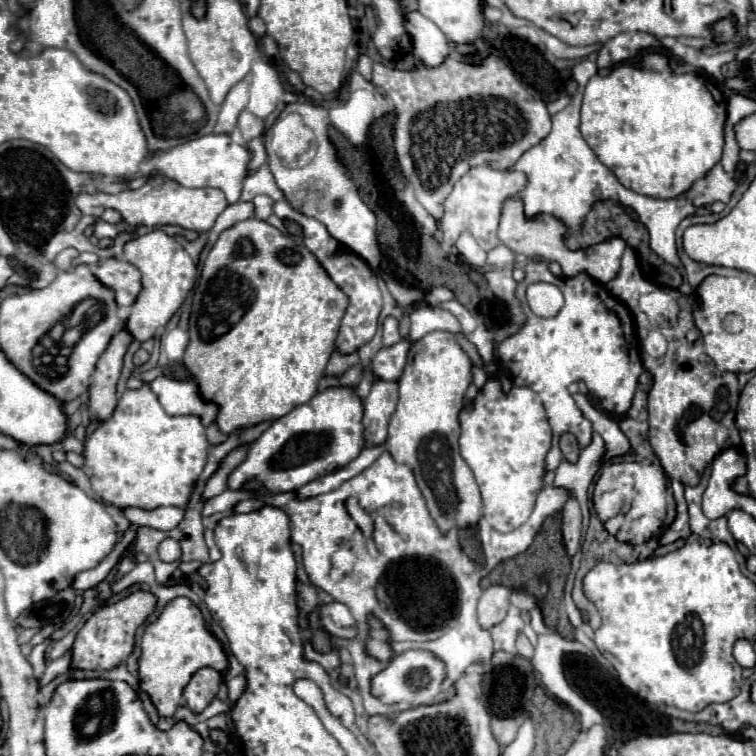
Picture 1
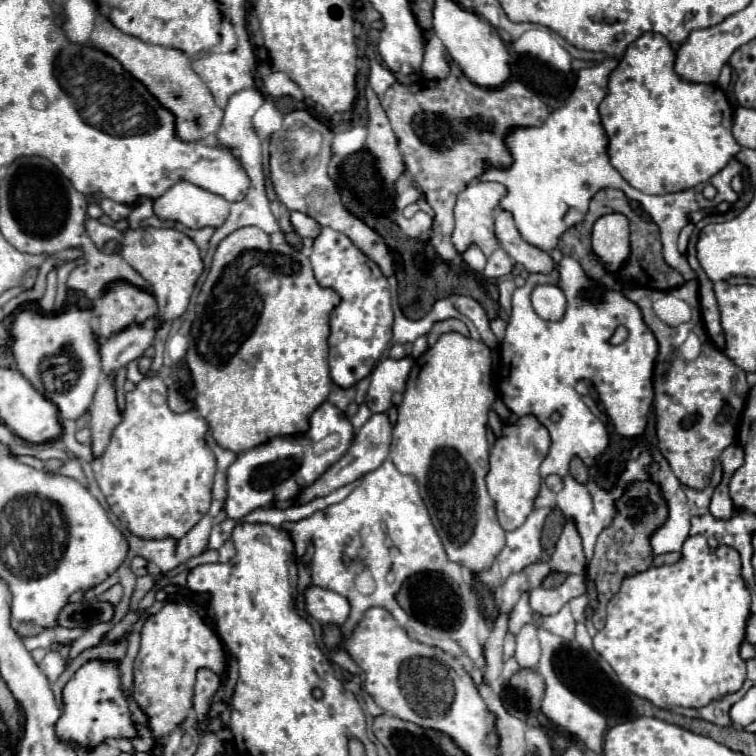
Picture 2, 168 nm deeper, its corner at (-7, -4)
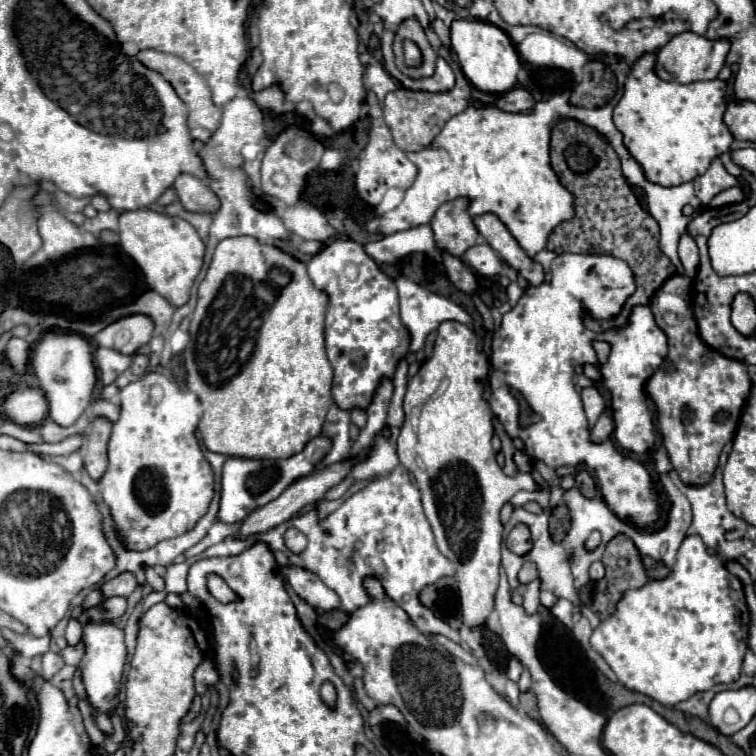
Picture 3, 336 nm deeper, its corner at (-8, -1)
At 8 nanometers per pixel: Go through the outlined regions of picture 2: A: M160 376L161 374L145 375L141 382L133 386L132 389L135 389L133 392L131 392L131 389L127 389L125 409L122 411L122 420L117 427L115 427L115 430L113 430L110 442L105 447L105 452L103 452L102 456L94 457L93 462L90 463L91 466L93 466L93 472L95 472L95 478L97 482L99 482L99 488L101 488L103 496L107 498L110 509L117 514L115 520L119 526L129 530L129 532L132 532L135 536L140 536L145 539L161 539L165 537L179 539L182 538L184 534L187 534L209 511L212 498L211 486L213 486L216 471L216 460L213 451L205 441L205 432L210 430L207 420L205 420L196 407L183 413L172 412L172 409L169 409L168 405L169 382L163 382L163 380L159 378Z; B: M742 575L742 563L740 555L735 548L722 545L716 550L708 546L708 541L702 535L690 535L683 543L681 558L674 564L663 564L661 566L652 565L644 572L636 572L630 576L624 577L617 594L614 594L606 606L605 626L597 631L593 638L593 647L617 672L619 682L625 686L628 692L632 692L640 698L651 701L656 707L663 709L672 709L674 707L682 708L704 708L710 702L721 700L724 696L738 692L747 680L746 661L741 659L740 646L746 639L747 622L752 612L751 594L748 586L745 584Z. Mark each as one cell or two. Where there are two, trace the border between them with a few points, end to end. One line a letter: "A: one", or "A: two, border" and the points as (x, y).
A: one
B: one

